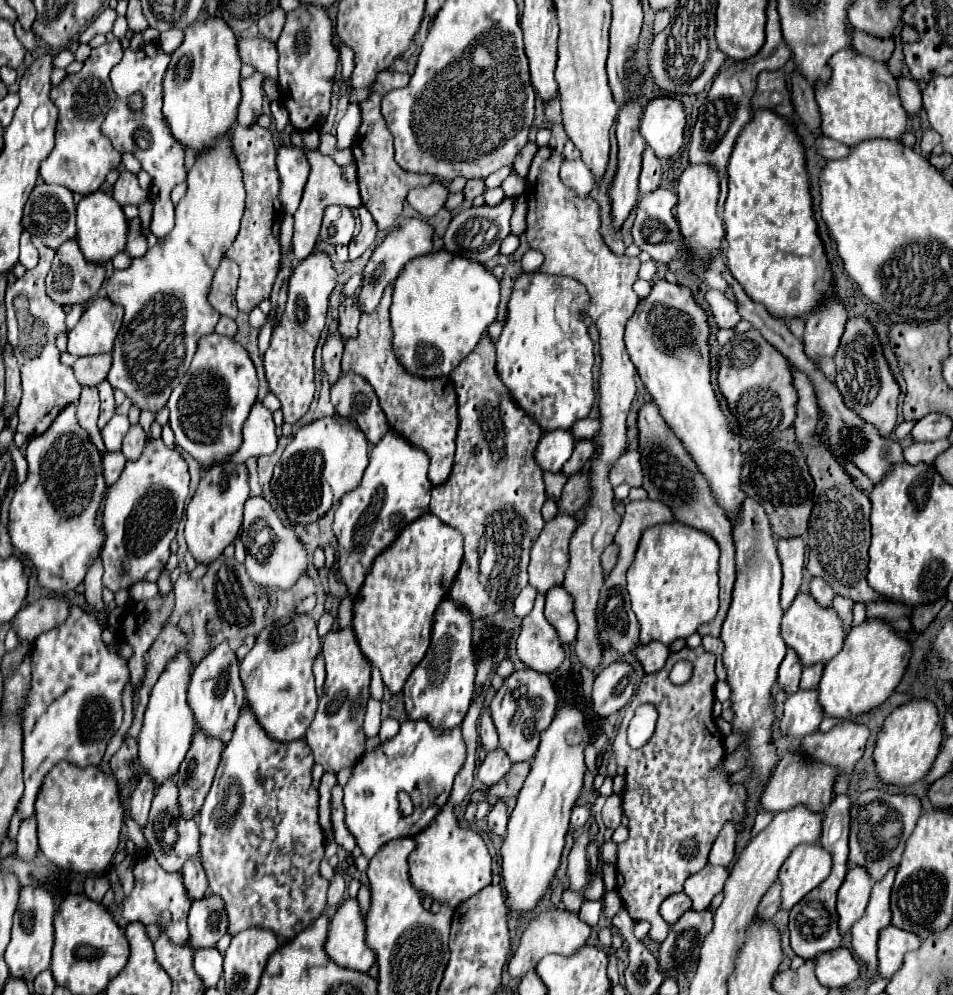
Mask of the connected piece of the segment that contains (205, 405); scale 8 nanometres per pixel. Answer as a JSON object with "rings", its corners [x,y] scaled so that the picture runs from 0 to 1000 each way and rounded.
{"rings":[[[229,336],[214,338],[197,376],[176,402],[178,430],[185,436],[185,446],[201,456],[214,472],[235,464],[254,448],[254,426],[262,416],[269,394],[269,370],[260,354],[248,342],[231,340]]]}

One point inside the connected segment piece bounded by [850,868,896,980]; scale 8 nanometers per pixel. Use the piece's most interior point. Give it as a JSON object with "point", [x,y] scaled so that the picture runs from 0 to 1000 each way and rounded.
{"point":[908,941]}

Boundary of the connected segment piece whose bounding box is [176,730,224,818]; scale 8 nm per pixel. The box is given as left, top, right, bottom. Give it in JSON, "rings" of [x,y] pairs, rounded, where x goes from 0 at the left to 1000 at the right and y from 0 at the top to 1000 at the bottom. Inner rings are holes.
{"rings":[[[206,734],[201,750],[185,782],[185,790],[189,798],[187,808],[189,808],[191,822],[208,820],[214,808],[214,802],[220,794],[220,788],[225,784],[233,752],[235,752],[233,746],[218,746],[218,742],[214,744],[210,734]]]}

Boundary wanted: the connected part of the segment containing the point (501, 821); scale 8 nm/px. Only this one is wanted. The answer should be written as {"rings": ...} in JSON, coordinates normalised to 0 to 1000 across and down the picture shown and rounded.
{"rings":[[[527,804],[520,806],[520,810],[514,814],[512,818],[512,834],[516,838],[529,840],[531,838],[531,828],[533,828],[533,816],[531,816],[531,808]]]}

